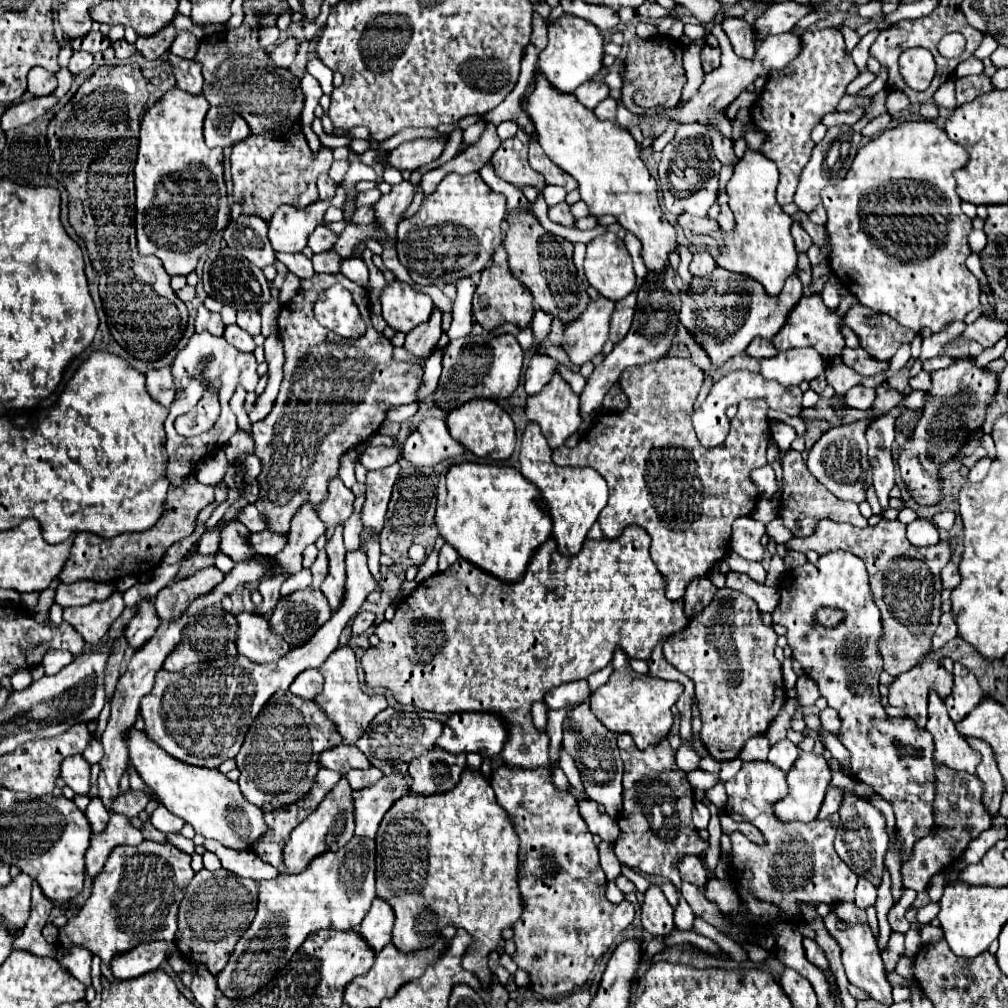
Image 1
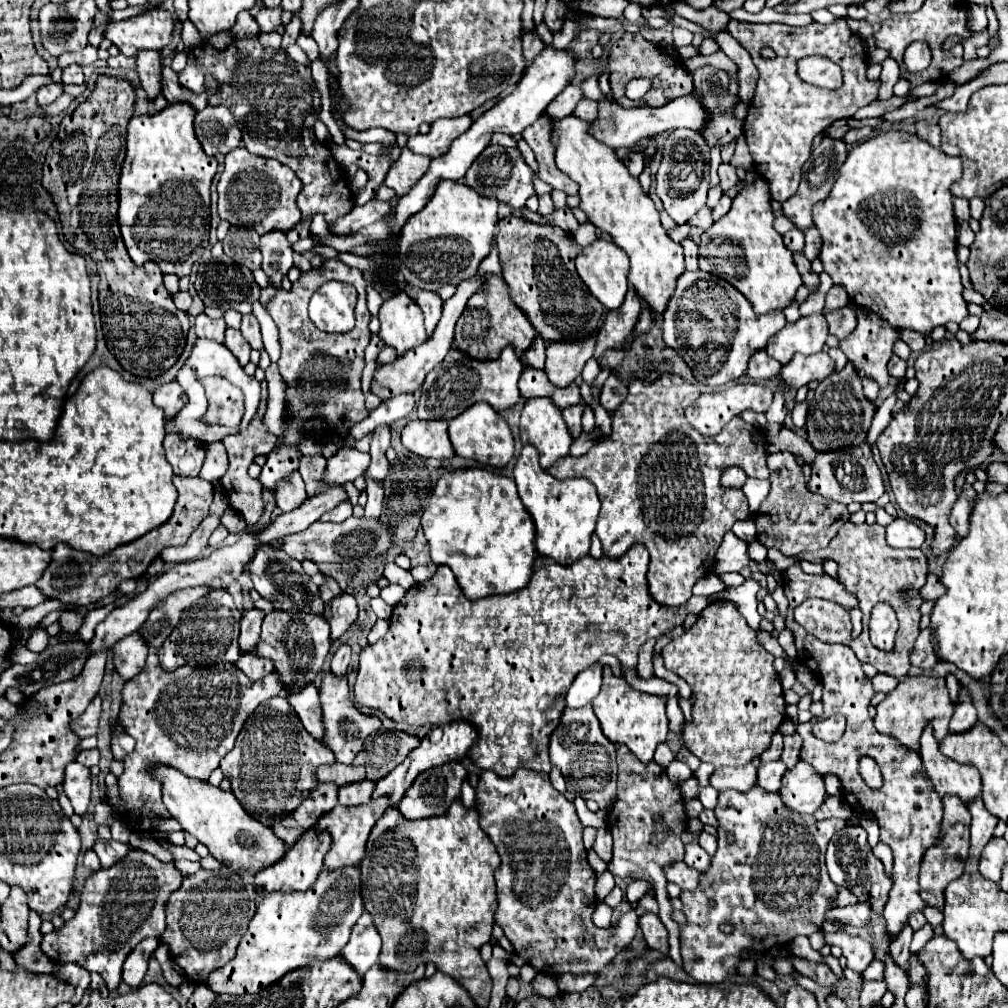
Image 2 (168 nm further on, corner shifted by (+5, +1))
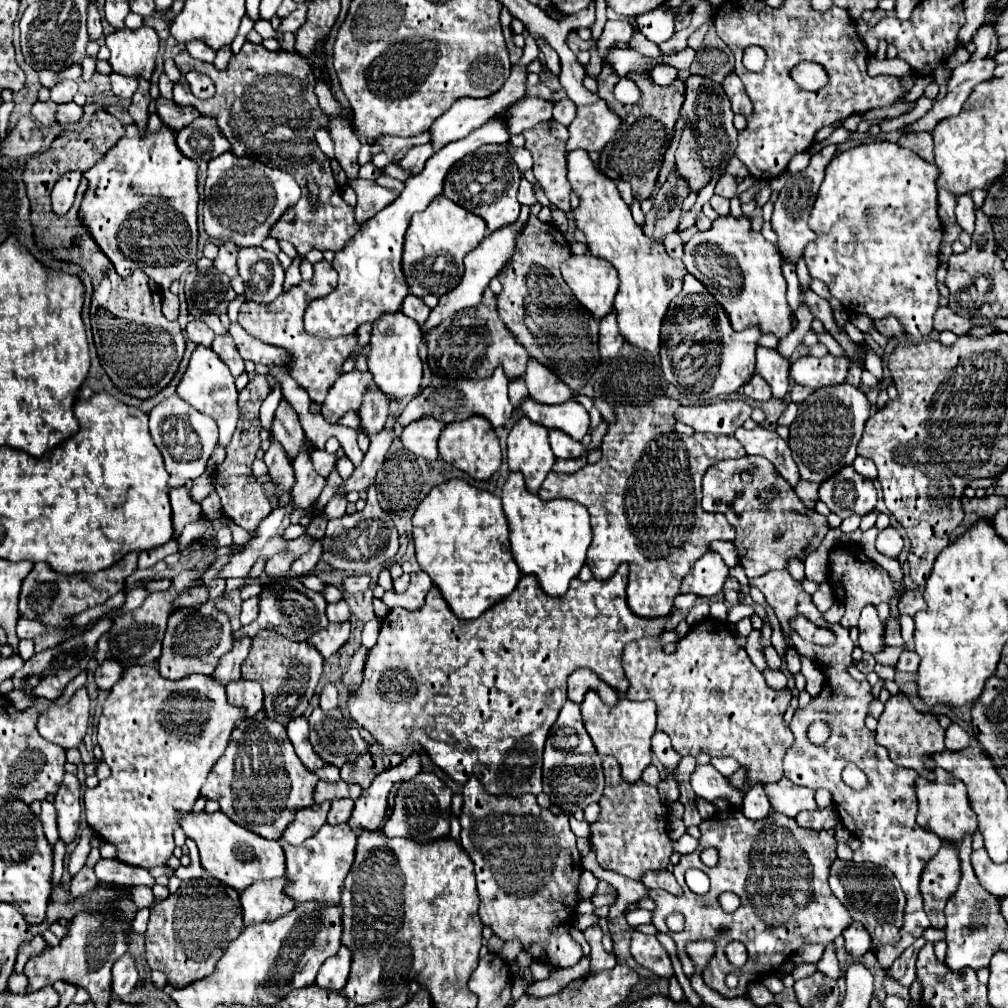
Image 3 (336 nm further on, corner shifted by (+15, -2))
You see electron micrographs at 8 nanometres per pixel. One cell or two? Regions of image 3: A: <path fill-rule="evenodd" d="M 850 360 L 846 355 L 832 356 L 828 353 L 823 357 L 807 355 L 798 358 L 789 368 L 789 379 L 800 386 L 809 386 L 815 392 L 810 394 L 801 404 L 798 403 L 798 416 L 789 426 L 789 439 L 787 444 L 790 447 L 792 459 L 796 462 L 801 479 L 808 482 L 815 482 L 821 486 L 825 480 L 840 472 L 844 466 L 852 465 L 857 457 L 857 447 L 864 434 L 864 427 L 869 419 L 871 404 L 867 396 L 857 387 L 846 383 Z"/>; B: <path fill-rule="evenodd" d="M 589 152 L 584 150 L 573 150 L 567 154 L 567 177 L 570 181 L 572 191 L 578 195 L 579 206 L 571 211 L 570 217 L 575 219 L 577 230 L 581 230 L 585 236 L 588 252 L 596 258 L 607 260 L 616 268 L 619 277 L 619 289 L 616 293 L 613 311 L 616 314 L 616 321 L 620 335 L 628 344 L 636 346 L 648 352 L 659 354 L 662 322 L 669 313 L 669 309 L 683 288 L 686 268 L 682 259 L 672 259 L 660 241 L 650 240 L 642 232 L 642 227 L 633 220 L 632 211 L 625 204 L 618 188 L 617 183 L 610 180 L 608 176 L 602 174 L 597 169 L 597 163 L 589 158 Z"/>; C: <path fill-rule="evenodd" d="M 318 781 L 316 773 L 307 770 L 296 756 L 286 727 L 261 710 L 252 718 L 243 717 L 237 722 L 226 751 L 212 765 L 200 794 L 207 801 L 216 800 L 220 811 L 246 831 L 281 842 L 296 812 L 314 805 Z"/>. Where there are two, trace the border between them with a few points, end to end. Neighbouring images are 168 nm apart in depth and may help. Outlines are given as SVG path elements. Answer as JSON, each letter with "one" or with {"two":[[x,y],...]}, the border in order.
{"A":{"two":[[845,383],[819,387],[814,390]]},"B":"one","C":"one"}

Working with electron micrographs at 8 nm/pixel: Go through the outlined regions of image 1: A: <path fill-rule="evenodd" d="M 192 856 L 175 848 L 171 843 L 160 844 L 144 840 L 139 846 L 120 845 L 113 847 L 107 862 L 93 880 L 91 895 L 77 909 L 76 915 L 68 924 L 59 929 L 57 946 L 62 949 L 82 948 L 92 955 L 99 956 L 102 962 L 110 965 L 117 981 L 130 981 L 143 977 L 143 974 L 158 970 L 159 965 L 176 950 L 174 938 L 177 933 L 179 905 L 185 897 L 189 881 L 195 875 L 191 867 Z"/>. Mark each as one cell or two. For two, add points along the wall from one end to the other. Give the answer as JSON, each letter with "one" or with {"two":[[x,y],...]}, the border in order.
{"A":{"two":[[173,941],[152,940],[139,943],[132,949],[117,956],[110,964]]}}

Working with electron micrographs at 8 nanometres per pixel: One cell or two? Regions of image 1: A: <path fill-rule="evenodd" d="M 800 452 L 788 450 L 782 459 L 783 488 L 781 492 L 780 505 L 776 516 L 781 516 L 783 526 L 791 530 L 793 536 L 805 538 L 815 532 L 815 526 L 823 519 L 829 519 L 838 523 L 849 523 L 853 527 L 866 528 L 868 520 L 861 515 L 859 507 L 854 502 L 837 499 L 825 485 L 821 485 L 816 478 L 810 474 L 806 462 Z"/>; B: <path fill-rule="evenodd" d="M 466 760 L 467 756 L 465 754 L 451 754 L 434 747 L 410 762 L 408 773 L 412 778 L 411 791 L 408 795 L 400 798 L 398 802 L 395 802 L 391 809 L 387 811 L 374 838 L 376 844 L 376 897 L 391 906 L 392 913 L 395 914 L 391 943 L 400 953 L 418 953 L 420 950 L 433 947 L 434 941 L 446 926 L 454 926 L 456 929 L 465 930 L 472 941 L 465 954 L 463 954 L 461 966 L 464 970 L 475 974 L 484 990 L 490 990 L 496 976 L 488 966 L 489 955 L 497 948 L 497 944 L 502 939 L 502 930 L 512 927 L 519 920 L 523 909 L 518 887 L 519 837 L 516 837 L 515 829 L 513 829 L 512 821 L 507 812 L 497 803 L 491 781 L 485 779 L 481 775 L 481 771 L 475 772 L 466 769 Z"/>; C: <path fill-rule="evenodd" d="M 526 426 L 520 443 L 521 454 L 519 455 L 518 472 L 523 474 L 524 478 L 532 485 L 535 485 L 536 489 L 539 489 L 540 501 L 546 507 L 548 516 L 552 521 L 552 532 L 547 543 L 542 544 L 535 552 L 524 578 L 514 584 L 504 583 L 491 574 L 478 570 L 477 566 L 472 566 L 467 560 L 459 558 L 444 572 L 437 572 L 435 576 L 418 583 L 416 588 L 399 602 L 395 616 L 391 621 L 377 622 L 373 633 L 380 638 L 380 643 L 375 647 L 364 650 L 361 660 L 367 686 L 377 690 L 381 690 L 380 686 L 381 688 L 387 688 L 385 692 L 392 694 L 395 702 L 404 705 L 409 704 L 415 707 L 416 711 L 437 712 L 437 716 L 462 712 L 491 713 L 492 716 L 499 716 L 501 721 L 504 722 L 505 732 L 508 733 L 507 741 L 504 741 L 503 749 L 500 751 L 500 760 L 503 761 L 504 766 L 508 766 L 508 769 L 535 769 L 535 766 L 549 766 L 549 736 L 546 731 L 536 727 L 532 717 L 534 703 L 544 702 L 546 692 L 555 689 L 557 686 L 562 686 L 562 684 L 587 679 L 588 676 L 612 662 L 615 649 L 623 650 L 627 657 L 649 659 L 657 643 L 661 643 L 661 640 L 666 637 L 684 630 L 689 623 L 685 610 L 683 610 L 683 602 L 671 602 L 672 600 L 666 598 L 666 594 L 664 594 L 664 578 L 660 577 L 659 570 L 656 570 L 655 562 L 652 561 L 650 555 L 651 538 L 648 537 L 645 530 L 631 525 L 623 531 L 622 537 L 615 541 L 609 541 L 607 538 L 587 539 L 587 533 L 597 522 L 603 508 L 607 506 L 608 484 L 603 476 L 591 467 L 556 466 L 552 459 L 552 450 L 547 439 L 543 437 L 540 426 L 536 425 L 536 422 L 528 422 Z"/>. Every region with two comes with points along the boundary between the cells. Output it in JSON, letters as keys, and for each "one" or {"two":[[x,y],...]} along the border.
{"A":"one","B":{"two":[[466,769],[461,773],[454,787],[443,793],[434,793],[430,796],[410,793]]},"C":{"two":[[552,536],[555,548],[564,556],[573,556],[581,548],[586,538]]}}

